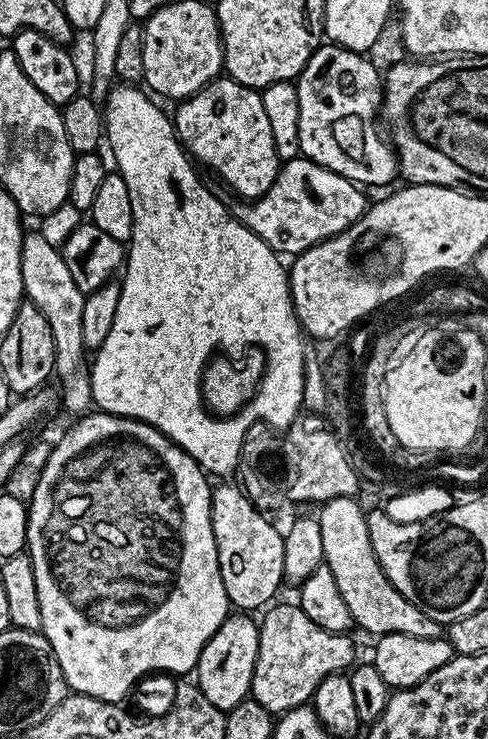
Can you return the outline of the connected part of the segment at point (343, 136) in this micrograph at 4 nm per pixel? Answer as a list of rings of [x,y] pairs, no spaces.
[[[331,42],[321,43],[320,49],[306,62],[294,83],[298,90],[298,142],[300,156],[312,160],[358,186],[388,184],[397,179],[396,153],[389,141],[376,129],[382,103],[382,72],[368,61],[367,55],[351,52]]]

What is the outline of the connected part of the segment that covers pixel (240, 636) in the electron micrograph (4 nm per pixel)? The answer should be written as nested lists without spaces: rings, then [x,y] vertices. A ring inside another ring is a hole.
[[[232,614],[206,642],[194,669],[195,683],[200,685],[202,694],[218,706],[225,714],[238,702],[249,699],[254,678],[254,662],[258,658],[259,623],[248,614]]]

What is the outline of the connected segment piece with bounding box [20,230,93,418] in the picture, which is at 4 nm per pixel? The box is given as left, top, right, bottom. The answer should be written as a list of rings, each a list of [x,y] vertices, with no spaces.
[[[32,230],[24,237],[24,249],[22,250],[22,282],[24,283],[24,295],[50,322],[50,334],[54,334],[54,358],[56,359],[55,375],[60,376],[60,384],[64,387],[64,400],[62,396],[62,408],[72,415],[72,418],[79,418],[93,407],[92,402],[92,373],[86,370],[86,360],[84,364],[84,339],[82,338],[82,306],[84,305],[85,292],[78,290],[78,282],[74,282],[66,262],[62,258],[60,248],[50,246],[46,238],[38,230]]]

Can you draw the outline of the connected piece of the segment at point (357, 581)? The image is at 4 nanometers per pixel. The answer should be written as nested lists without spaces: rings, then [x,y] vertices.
[[[351,496],[325,500],[318,508],[318,519],[322,526],[322,550],[324,564],[334,574],[334,582],[338,582],[338,591],[346,606],[350,606],[353,625],[358,629],[365,628],[379,638],[397,632],[410,634],[418,638],[443,637],[445,625],[434,622],[416,604],[411,604],[402,593],[386,578],[378,558],[374,554],[374,546],[370,542],[368,517],[365,509],[360,509],[359,499]]]

